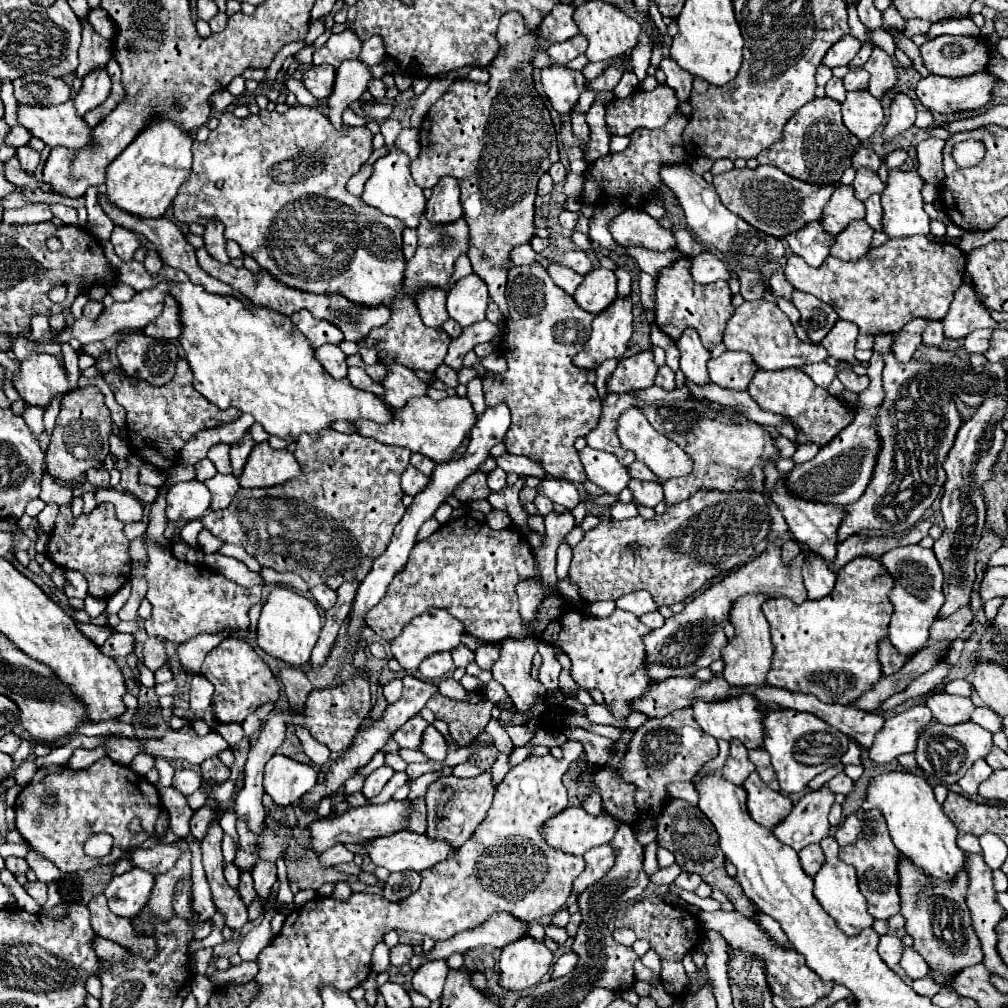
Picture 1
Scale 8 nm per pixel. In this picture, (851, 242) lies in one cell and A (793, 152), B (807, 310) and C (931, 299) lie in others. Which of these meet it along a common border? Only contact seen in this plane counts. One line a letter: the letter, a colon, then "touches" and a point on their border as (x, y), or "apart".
A: apart
B: apart
C: touches (850, 260)

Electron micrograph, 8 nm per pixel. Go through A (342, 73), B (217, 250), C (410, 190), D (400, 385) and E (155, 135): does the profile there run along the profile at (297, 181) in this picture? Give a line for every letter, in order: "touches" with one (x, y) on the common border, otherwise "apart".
A: touches (331, 121)
B: touches (222, 223)
C: touches (383, 212)
D: touches (400, 363)
E: touches (187, 175)

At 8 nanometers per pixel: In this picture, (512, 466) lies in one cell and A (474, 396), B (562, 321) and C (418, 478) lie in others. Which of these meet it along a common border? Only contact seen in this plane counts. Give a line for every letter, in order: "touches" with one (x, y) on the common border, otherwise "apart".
A: apart
B: touches (517, 454)
C: apart

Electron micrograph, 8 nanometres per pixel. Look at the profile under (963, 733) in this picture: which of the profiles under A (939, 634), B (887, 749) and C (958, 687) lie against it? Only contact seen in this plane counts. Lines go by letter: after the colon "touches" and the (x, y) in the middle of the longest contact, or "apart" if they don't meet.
A: apart
B: touches (919, 735)
C: apart

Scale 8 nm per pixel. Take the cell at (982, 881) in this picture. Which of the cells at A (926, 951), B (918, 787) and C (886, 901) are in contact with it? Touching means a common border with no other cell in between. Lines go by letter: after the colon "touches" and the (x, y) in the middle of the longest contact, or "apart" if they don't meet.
A: touches (970, 915)
B: touches (965, 860)
C: apart

